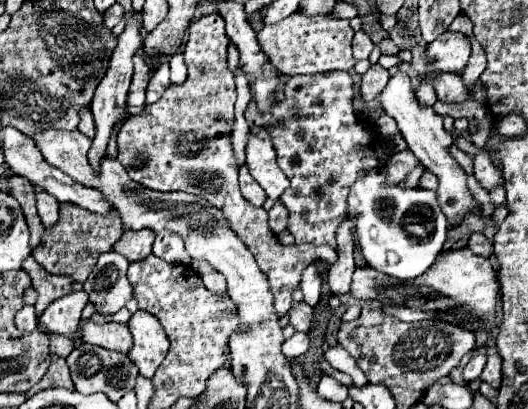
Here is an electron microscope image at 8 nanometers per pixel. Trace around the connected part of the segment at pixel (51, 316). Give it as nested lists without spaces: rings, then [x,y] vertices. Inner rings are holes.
[[[71,292],[67,296],[51,302],[39,320],[43,326],[47,326],[49,332],[69,336],[79,330],[81,312],[83,312],[85,304],[87,304],[85,292]]]

